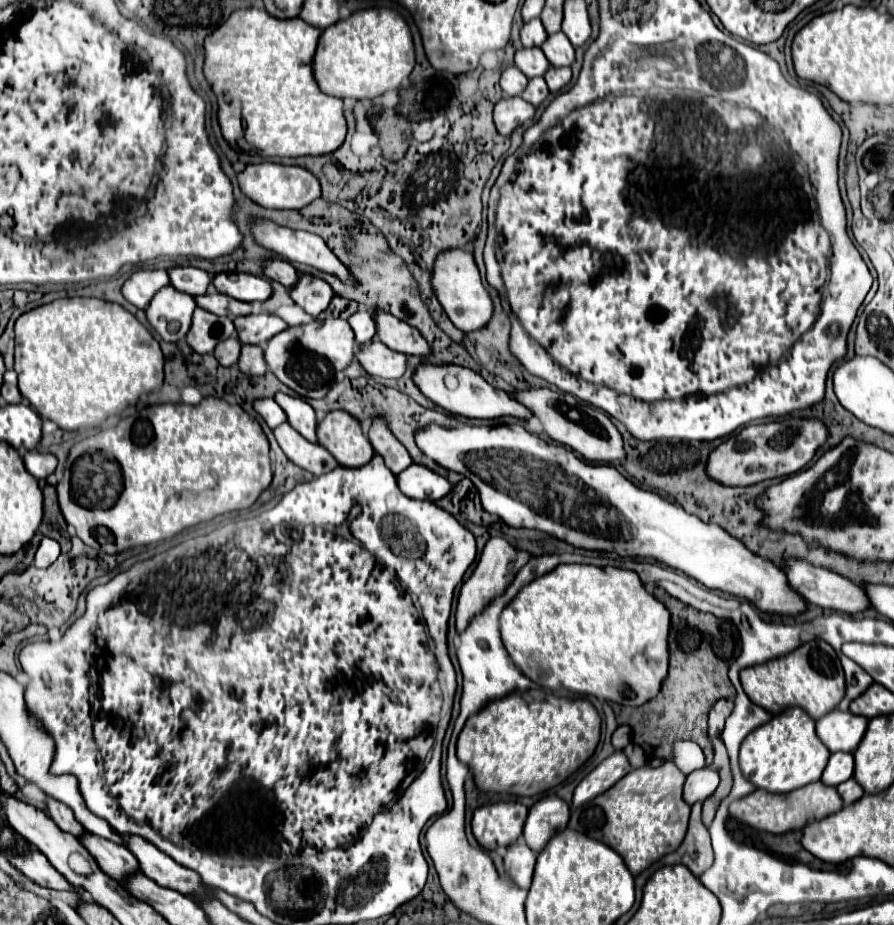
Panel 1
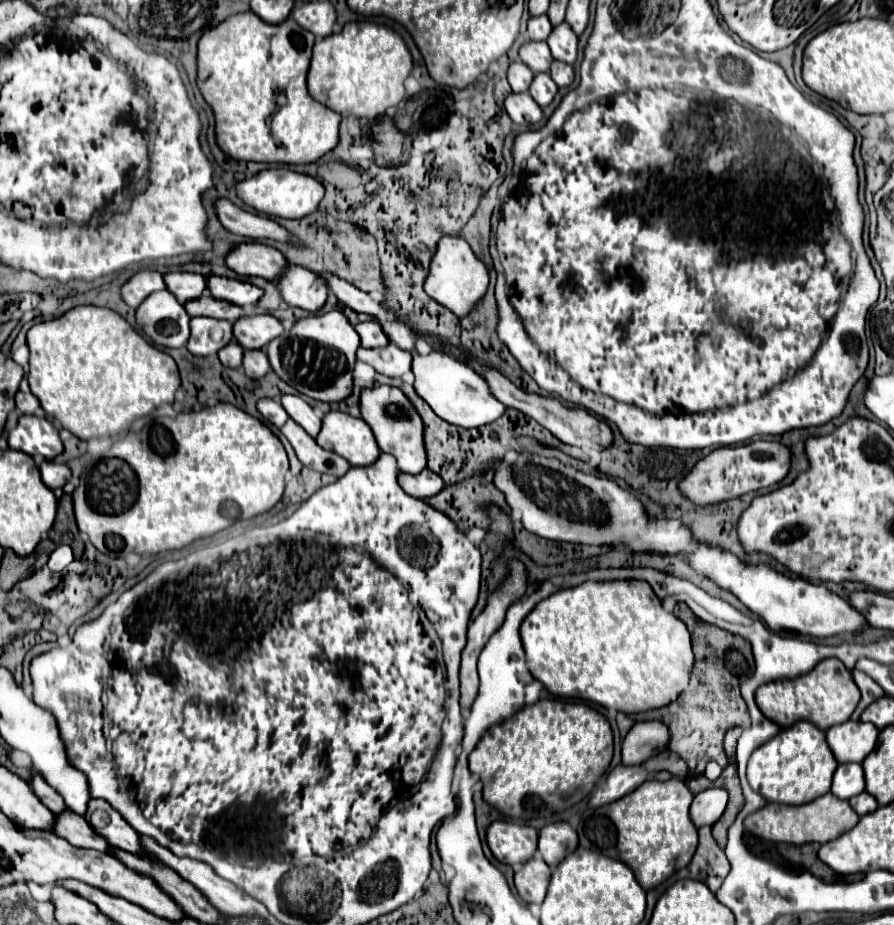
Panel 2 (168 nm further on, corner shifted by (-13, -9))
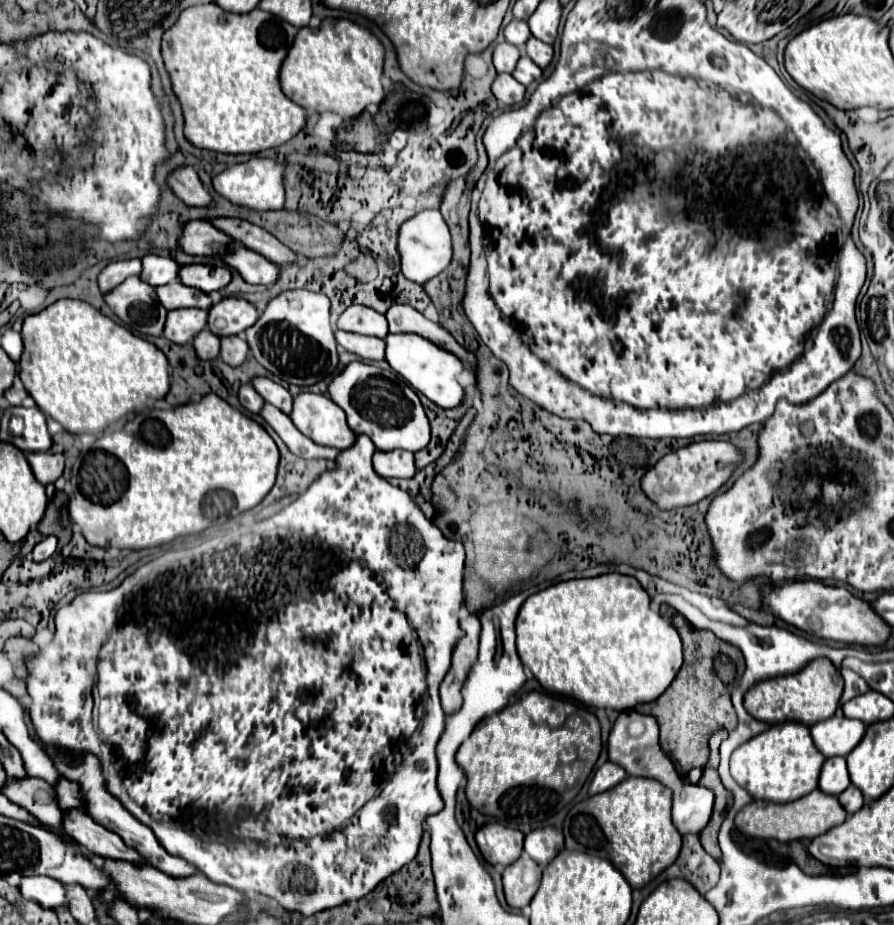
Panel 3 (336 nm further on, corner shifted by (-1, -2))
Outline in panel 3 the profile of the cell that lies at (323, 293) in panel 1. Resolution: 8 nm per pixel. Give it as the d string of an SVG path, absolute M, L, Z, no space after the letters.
M246 247L236 249L236 253L230 253L228 257L222 257L222 261L234 267L244 277L244 281L252 285L268 287L280 279L280 269L272 265L272 261Z

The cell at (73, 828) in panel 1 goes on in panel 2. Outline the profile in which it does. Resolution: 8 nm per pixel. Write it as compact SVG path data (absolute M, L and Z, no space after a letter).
M32 770L32 780L30 780L32 784L32 790L34 790L34 794L40 798L40 802L50 810L50 812L62 812L64 808L66 808L66 804L64 804L64 800L60 798L60 794L54 790L54 788L50 788L46 782L44 782L44 778L36 772L36 770Z

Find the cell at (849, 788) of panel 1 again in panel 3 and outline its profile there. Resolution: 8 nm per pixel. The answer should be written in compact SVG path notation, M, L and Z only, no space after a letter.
M850 785L846 791L842 791L838 795L838 801L840 801L840 805L844 805L846 813L852 815L852 813L856 813L862 807L862 793L854 785Z

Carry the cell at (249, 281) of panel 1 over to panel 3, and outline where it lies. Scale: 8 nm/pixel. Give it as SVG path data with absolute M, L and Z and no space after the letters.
M184 265L180 267L180 281L188 287L202 289L204 293L220 291L232 281L232 273L226 267L212 265Z

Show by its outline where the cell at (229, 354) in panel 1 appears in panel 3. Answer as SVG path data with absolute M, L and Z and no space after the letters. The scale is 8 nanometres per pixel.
M204 329L196 339L194 339L194 349L198 353L200 359L212 361L216 357L220 357L220 337L216 337L214 333L210 333L208 329Z

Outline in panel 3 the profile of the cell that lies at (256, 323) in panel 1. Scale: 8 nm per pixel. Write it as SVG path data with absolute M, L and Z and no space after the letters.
M226 297L212 305L208 313L208 329L218 337L242 335L258 321L260 313L252 303L238 297Z

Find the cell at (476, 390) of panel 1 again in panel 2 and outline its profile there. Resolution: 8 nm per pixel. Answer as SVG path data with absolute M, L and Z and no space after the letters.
M412 350L412 372L416 392L430 404L430 408L446 422L462 428L476 428L488 424L504 414L506 406L500 404L488 390L488 384L468 364L454 360L454 356L432 350L428 356L420 356Z

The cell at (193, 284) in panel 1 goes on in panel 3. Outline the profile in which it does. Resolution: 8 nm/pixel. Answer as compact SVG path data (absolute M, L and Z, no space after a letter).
M146 255L142 257L142 275L140 279L146 281L152 287L168 285L178 279L180 265L170 257L158 257L158 255Z

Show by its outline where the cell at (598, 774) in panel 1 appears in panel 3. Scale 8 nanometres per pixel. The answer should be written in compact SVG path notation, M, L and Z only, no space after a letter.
M606 761L606 763L594 773L588 793L590 793L590 795L604 793L604 791L612 789L614 785L618 785L620 781L624 781L624 779L626 779L626 771L624 771L620 765Z

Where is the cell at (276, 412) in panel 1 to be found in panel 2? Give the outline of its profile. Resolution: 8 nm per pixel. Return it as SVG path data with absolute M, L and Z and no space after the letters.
M260 398L260 400L258 400L258 412L260 412L270 424L274 424L274 426L278 426L278 428L288 420L288 414L286 414L286 410L282 408L282 404L276 402L276 400L272 400L272 398Z

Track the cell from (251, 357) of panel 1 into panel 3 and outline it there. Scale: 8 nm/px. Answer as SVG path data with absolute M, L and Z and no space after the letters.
M232 335L232 337L224 337L222 339L222 349L220 349L220 357L224 363L232 365L232 367L240 367L246 357L250 353L250 347L246 343L244 337L240 335Z

